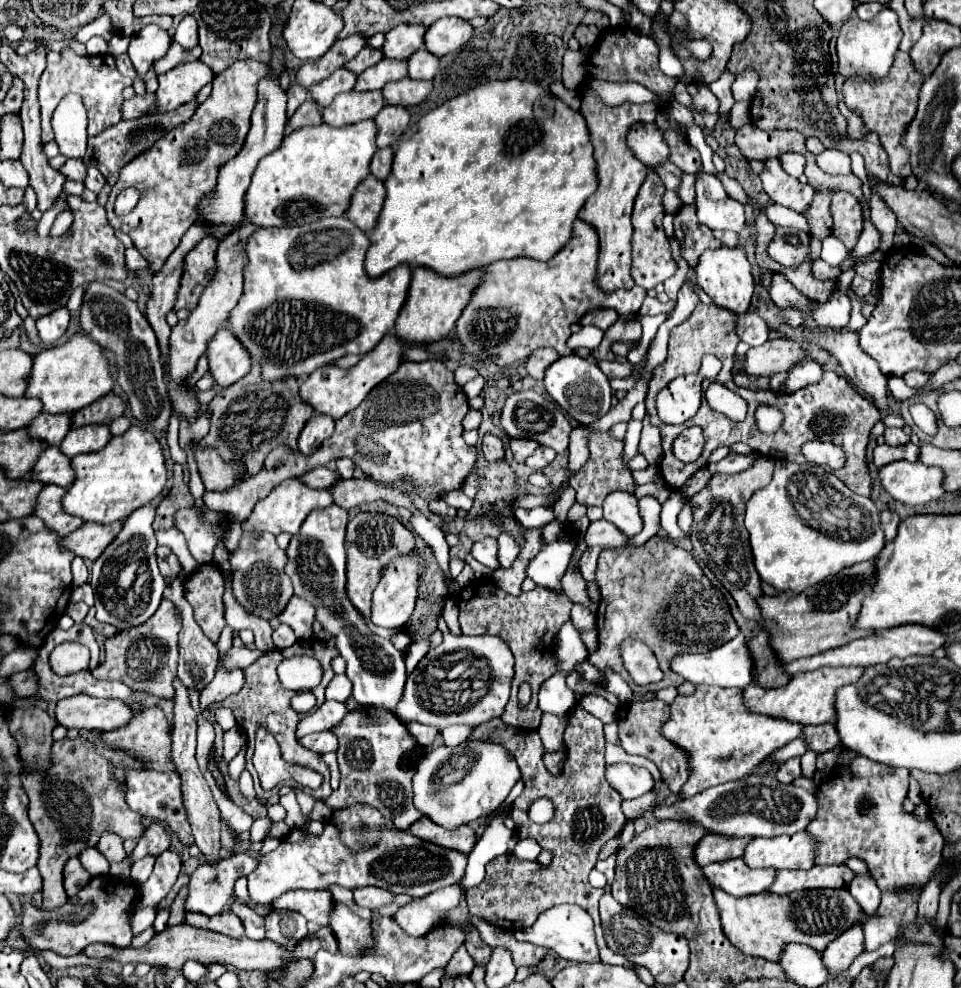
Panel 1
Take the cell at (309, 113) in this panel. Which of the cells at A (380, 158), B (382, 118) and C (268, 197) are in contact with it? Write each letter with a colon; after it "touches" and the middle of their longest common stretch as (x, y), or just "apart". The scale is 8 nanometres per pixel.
A: apart
B: apart
C: touches (304, 127)

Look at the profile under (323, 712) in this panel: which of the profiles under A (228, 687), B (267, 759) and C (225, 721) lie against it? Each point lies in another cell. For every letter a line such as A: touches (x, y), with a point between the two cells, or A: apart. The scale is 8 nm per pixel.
A: apart
B: apart
C: apart

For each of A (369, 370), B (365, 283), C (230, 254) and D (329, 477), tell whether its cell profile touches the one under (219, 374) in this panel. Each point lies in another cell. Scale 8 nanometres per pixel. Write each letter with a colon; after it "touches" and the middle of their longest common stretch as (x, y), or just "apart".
A: apart
B: touches (239, 342)
C: touches (211, 338)
D: apart

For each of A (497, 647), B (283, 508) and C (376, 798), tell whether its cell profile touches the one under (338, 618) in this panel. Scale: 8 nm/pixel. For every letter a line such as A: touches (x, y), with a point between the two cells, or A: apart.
A: touches (402, 695)
B: touches (308, 514)
C: touches (381, 709)

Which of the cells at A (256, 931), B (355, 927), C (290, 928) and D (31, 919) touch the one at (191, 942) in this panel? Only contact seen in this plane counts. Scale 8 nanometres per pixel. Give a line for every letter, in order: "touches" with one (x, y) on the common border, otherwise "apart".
A: touches (254, 939)
B: touches (334, 937)
C: touches (283, 946)
D: touches (104, 942)

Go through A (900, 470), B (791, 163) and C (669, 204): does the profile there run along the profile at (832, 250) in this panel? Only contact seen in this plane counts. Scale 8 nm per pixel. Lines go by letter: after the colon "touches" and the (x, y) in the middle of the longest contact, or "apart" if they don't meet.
A: apart
B: apart
C: apart

